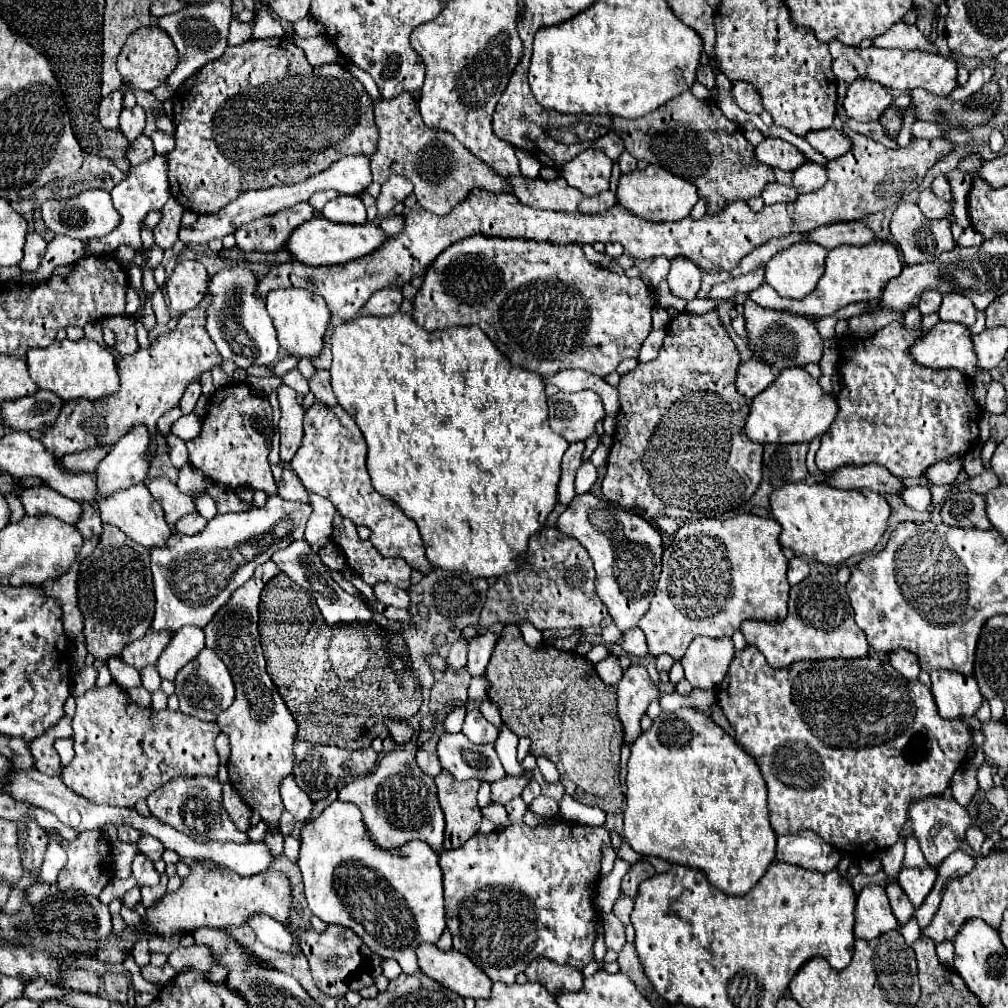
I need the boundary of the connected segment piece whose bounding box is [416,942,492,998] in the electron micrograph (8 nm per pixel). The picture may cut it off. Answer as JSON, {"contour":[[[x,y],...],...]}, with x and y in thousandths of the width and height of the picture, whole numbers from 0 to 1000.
{"contour":[[[419,935],[413,942],[417,964],[437,974],[458,990],[484,990],[488,974],[454,942],[437,942],[433,937]]]}

